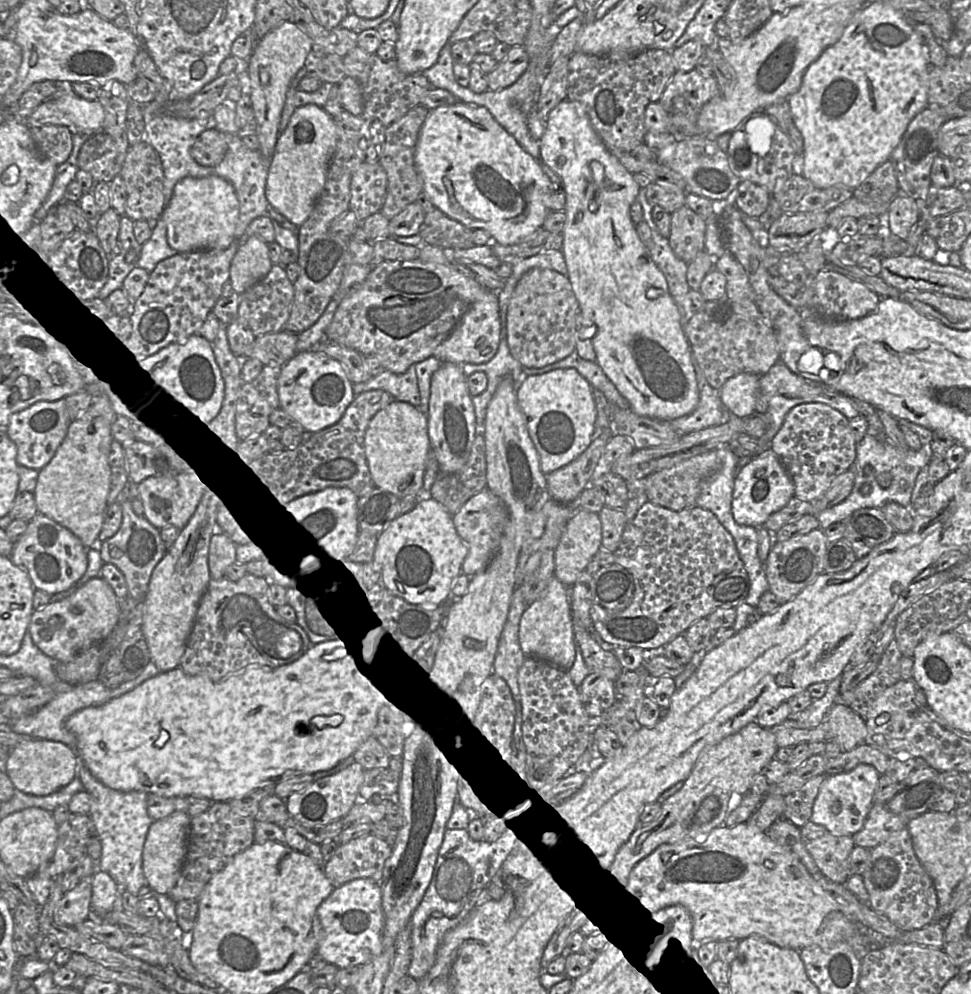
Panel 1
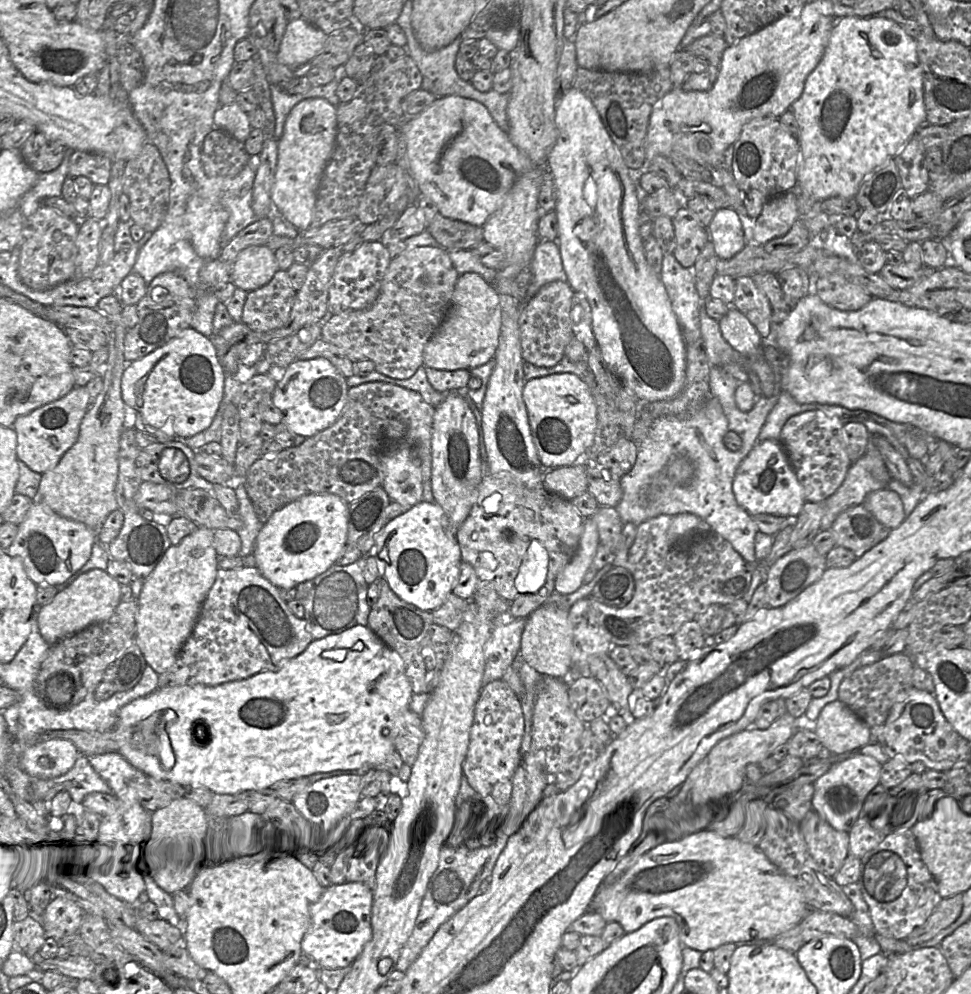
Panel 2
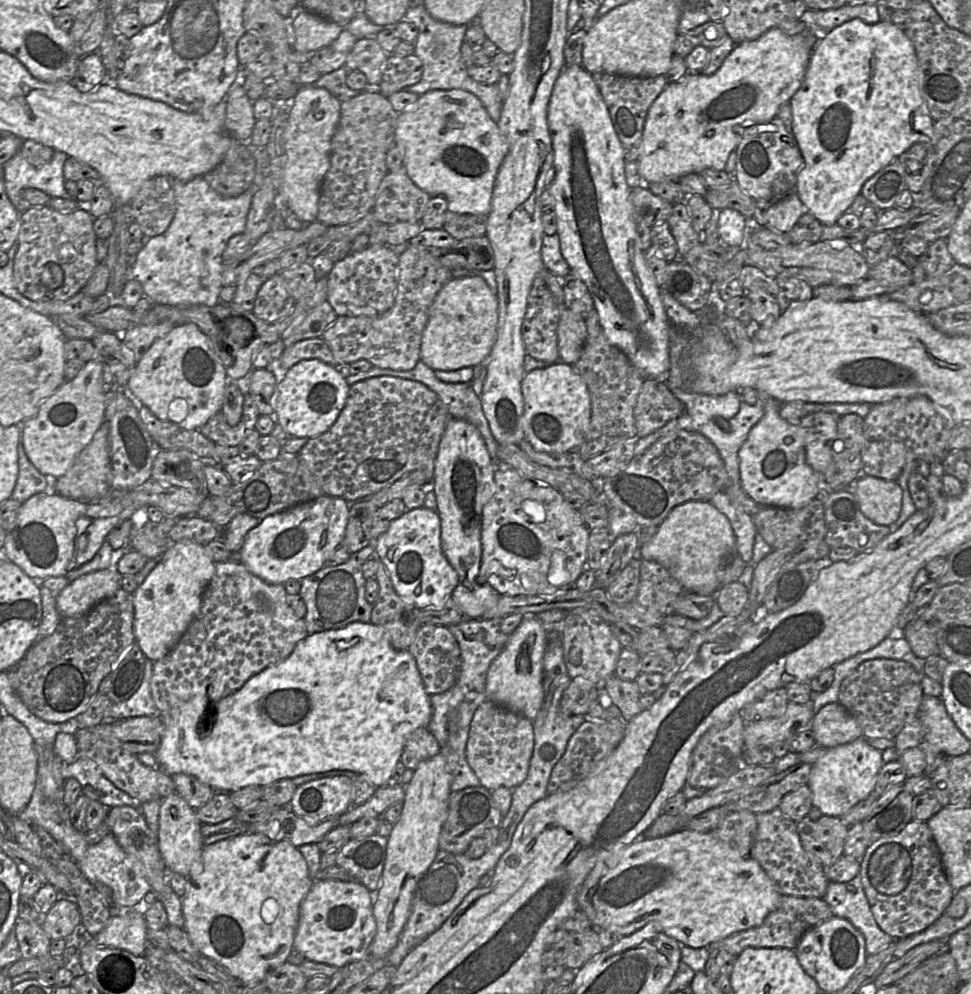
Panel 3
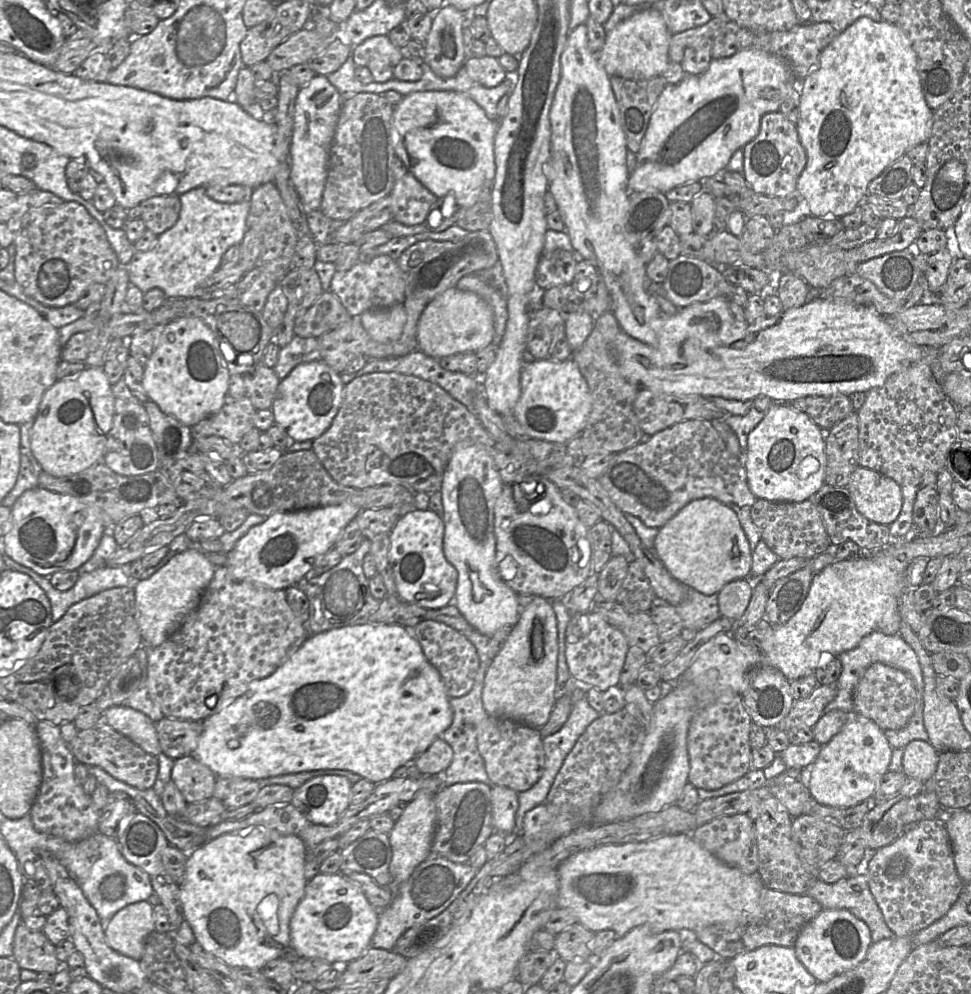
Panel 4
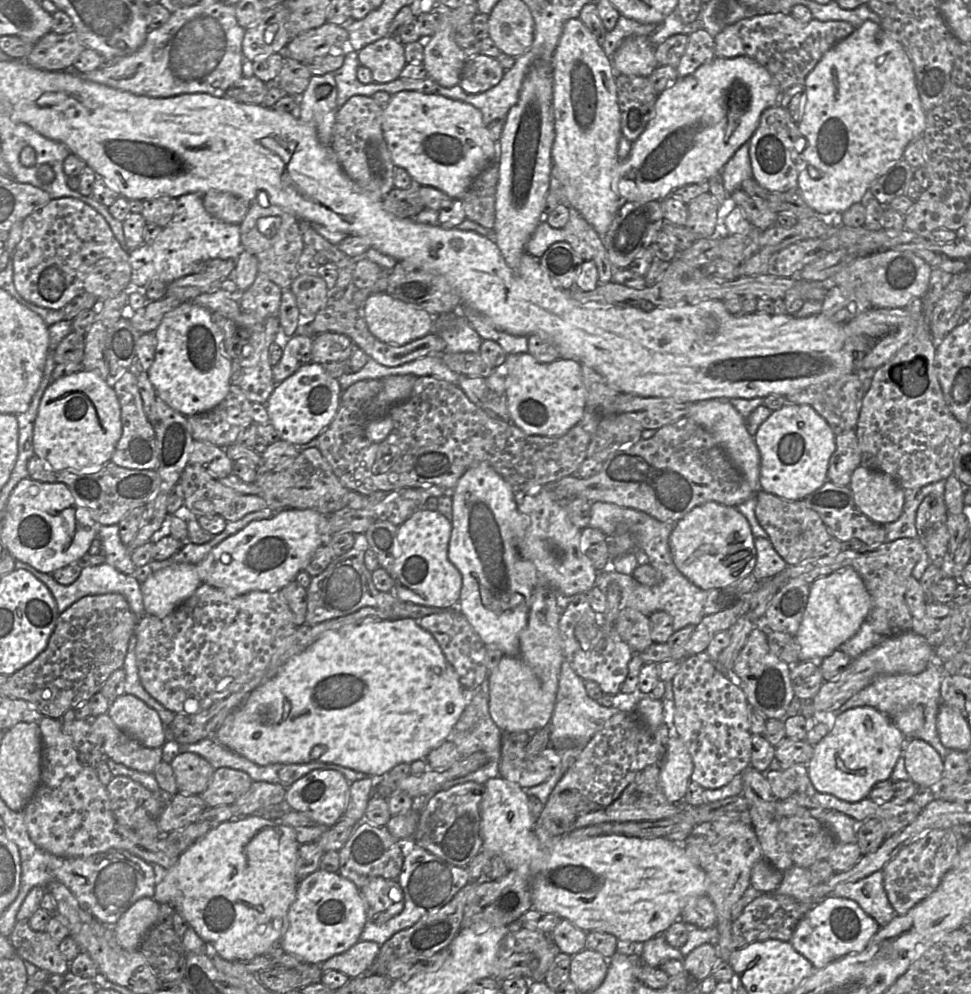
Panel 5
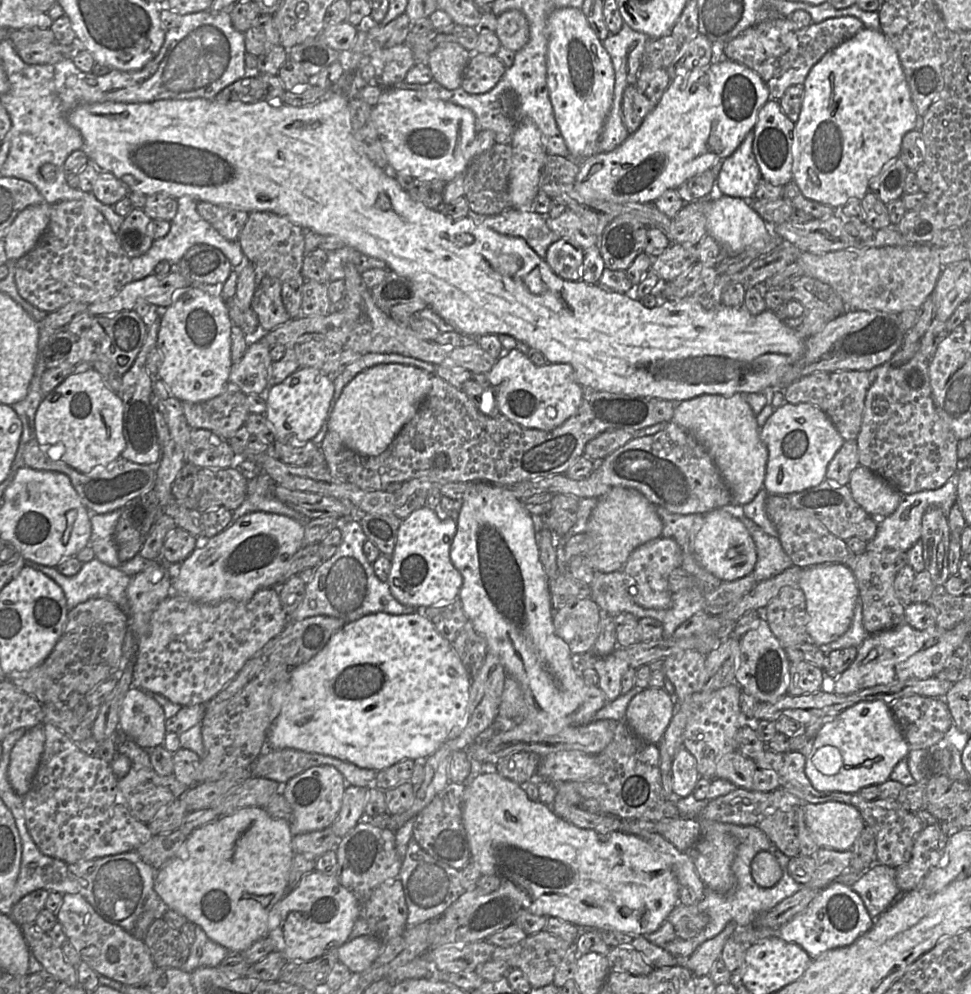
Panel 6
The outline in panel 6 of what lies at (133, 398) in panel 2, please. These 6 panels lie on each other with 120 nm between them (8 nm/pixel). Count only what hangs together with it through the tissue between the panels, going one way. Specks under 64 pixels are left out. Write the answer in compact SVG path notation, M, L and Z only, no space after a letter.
M187 287L173 293L173 302L160 311L161 325L157 349L161 352L161 365L155 379L161 379L172 396L181 402L200 403L219 396L229 382L232 368L231 328L226 300L197 287Z

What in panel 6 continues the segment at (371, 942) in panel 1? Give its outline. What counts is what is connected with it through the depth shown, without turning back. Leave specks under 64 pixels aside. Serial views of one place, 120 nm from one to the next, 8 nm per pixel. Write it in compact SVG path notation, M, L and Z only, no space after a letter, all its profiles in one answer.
M314 870L303 875L297 886L272 907L268 915L268 937L273 941L275 951L289 961L309 962L342 946L359 917L361 908L358 901L338 882L336 876Z

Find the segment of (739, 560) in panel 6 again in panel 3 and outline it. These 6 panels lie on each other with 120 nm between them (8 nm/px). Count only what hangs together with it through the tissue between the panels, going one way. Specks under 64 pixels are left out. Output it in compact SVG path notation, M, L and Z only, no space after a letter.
M688 501L675 506L657 527L653 537L639 550L644 560L655 561L662 565L686 591L711 596L719 590L719 571L736 555L735 535L728 518L719 512L709 501Z

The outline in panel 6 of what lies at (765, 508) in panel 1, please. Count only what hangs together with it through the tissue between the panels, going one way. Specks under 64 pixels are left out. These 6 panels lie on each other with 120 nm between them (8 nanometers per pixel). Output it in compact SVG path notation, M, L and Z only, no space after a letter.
M785 403L775 409L761 428L760 438L768 451L763 488L769 495L783 496L815 487L825 480L829 463L845 442L831 419L808 403Z

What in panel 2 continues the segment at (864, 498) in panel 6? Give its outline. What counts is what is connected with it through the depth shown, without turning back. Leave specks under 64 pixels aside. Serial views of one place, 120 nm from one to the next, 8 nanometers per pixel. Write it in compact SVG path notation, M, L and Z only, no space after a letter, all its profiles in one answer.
M888 488L871 492L863 503L879 522L895 529L907 518L898 493Z

